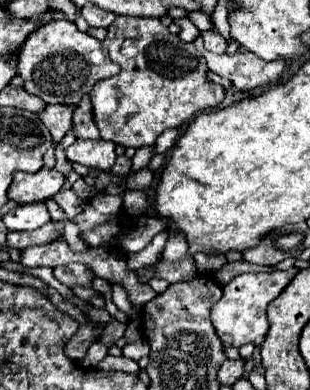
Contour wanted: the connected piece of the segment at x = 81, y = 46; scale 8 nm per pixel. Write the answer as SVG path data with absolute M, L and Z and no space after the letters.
M54 20L34 30L24 42L18 60L18 74L24 78L24 88L46 104L78 104L98 80L116 76L118 72L120 66L110 60L102 42L80 32L76 24L68 20Z

